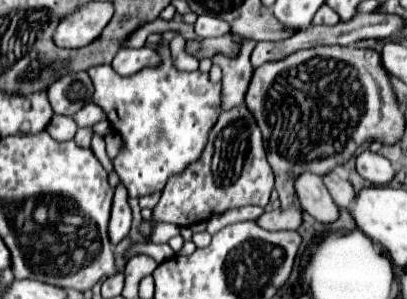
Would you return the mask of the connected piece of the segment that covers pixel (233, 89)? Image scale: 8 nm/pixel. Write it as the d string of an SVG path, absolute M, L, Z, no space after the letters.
M247 41L247 45L243 45L243 53L239 53L239 57L235 59L227 59L227 57L215 57L213 63L221 67L223 71L223 81L221 81L221 109L229 111L233 107L239 107L243 103L253 67L249 63L249 55L251 49L255 47L255 41Z

